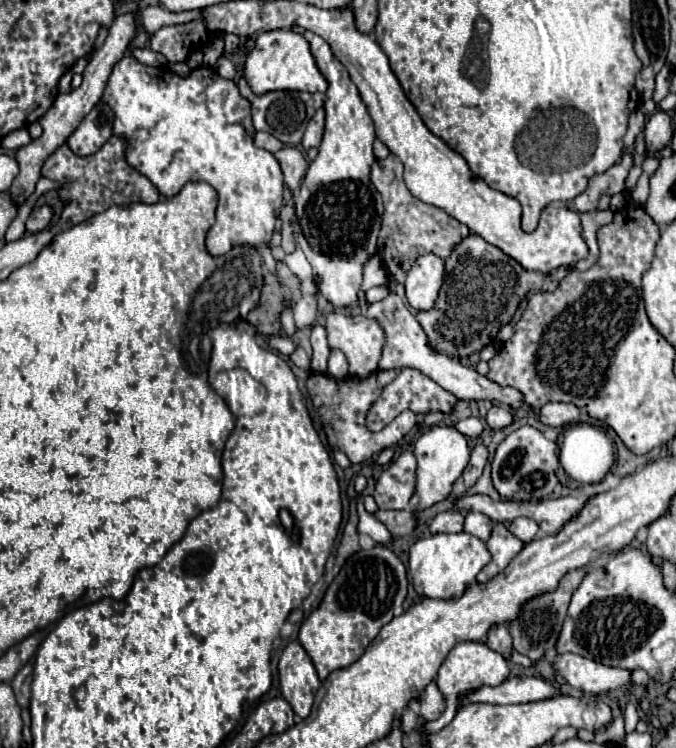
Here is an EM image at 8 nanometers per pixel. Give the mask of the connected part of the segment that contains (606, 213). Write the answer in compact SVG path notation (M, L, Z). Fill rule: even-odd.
M608 208L608 210L590 210L590 212L582 212L580 214L580 220L582 220L582 238L586 240L588 244L589 255L588 258L580 260L575 266L580 271L586 271L586 268L590 268L595 264L599 258L599 246L597 242L596 232L602 224L608 224L612 220L614 212Z

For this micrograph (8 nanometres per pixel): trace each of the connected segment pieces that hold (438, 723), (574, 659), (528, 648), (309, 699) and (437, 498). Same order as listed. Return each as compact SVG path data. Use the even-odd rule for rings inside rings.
M460 642L456 644L450 654L444 658L440 670L438 670L438 676L436 676L436 684L440 688L440 692L444 694L446 698L446 710L444 714L434 720L434 722L426 722L426 728L428 732L440 732L444 726L448 726L452 722L452 718L456 716L456 698L458 694L464 694L464 692L470 692L474 688L480 688L480 686L498 686L506 680L508 676L508 662L506 658L496 652L496 650L490 650L484 642Z
M570 652L556 654L552 660L552 670L556 676L562 676L574 690L580 690L584 694L616 690L630 682L630 672L604 666Z
M578 568L578 570L572 570L568 574L564 574L564 578L560 580L558 588L552 590L552 592L544 592L544 594L538 594L534 598L530 598L528 602L522 604L522 610L520 610L520 616L512 622L508 622L508 632L512 636L512 648L518 652L518 654L524 654L528 656L532 662L538 662L544 658L546 650L548 648L556 648L556 642L558 642L558 636L562 632L562 624L564 624L564 618L566 618L566 612L568 612L568 604L570 604L570 598L572 598L572 592L580 586L582 578L586 576L586 568Z
M290 642L278 662L280 692L290 702L296 716L306 718L310 714L314 696L320 688L316 668L300 642Z
M434 426L426 432L420 434L420 438L414 444L414 456L418 460L418 470L416 470L416 500L418 504L414 506L414 512L422 512L426 508L432 508L434 504L446 500L452 490L456 480L462 476L464 468L470 462L470 450L466 436L456 432L454 428L448 426Z

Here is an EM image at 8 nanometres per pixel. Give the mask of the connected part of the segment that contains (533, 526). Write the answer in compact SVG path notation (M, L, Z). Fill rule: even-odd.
M516 518L516 520L510 522L508 528L510 528L510 532L514 536L518 536L524 542L534 540L536 534L538 534L538 524L534 520L530 520L530 518Z

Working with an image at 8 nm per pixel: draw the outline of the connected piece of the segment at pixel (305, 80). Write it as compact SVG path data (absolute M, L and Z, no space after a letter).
M270 30L256 36L254 48L248 52L244 64L244 76L254 94L270 90L304 90L304 92L326 92L326 80L318 70L310 52L308 40L294 30Z

